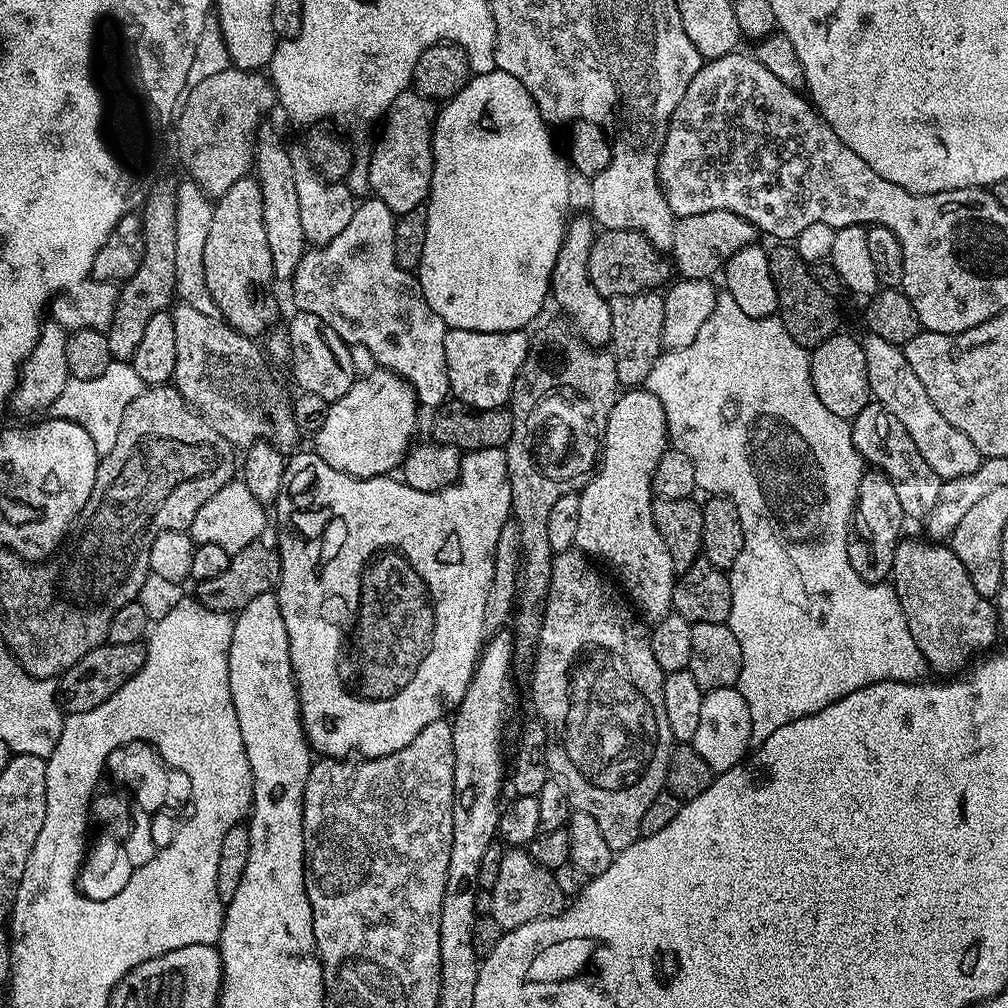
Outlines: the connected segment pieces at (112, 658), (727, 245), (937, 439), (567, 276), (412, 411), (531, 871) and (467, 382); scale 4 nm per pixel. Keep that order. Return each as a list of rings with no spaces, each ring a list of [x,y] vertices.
[[[100,644],[94,650],[82,654],[74,666],[70,666],[58,678],[59,707],[64,714],[73,716],[102,706],[126,681],[134,676],[146,662],[148,648],[139,644]]]
[[[710,210],[706,214],[681,216],[670,233],[672,239],[671,263],[685,280],[707,280],[723,269],[724,263],[738,250],[757,239],[756,227],[730,210]]]
[[[871,334],[865,337],[862,343],[866,354],[866,370],[875,403],[890,410],[890,414],[894,414],[894,418],[906,426],[906,434],[910,434],[914,446],[918,446],[918,454],[926,458],[930,470],[934,470],[941,481],[974,474],[982,461],[980,451],[974,442],[970,442],[970,438],[966,438],[966,434],[962,434],[962,430],[954,430],[954,426],[950,426],[950,422],[938,414],[934,402],[930,402],[930,394],[926,394],[926,386],[922,386],[922,382],[918,382],[918,374],[910,370],[910,362],[906,362],[903,347]]]
[[[573,215],[564,230],[564,241],[558,250],[558,258],[552,271],[551,299],[569,316],[571,327],[587,344],[594,348],[604,348],[612,343],[612,319],[610,318],[609,297],[598,294],[594,290],[594,282],[590,282],[588,263],[590,250],[596,241],[597,225],[591,215]]]
[[[386,370],[371,372],[369,376],[356,379],[350,390],[342,394],[342,398],[329,403],[326,422],[322,422],[320,429],[314,433],[314,450],[320,455],[322,462],[326,462],[326,466],[334,466],[334,470],[356,480],[395,473],[414,442],[412,435],[416,432],[416,408],[418,409],[418,401],[407,381]]]
[[[509,847],[505,851],[498,882],[495,882],[491,892],[493,894],[491,915],[494,922],[498,922],[498,926],[505,930],[526,926],[526,922],[557,916],[566,907],[566,897],[559,890],[555,875],[532,859],[532,855],[524,848]]]
[[[448,328],[444,333],[446,346],[446,374],[451,395],[464,404],[475,408],[503,408],[512,399],[514,378],[526,362],[528,342],[527,331],[479,332]]]

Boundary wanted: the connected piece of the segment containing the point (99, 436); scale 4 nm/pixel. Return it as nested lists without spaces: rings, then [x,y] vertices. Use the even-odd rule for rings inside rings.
[[[113,360],[110,366],[98,378],[89,380],[74,380],[69,378],[62,386],[62,394],[53,402],[51,415],[58,420],[69,420],[80,424],[90,438],[94,438],[94,450],[97,456],[108,456],[114,450],[114,442],[118,442],[118,426],[122,422],[122,414],[138,394],[145,389],[142,378],[134,374],[131,363]]]

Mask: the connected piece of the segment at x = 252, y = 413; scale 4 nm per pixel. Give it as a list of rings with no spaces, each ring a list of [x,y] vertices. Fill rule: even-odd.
[[[183,302],[177,303],[171,309],[171,314],[174,322],[174,354],[176,355],[172,380],[185,404],[203,416],[210,427],[222,438],[226,438],[226,442],[230,442],[237,450],[246,450],[257,440],[267,440],[269,444],[281,450],[295,449],[298,429],[294,422],[289,397],[286,398],[280,393],[280,388],[276,385],[271,370],[268,369],[269,361],[265,353],[261,349],[260,353],[252,345],[255,344],[253,337],[235,332],[217,318],[206,318],[206,314],[201,314],[199,310],[194,310],[194,306]]]

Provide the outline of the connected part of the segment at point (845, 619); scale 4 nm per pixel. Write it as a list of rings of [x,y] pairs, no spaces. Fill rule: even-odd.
[[[724,290],[717,295],[714,312],[710,314],[710,318],[706,318],[706,323],[702,325],[702,330],[698,330],[698,338],[694,338],[694,342],[690,342],[690,346],[661,351],[660,357],[654,362],[654,366],[650,370],[650,374],[646,381],[646,387],[650,394],[654,394],[654,398],[658,398],[658,402],[662,402],[662,410],[666,414],[666,426],[668,427],[668,439],[671,447],[682,450],[682,454],[686,454],[686,458],[690,458],[690,462],[694,462],[694,478],[696,479],[697,489],[699,489],[701,493],[704,491],[704,494],[728,496],[730,502],[734,502],[734,506],[738,506],[738,518],[742,518],[744,545],[742,546],[742,554],[738,554],[738,558],[732,563],[732,567],[728,572],[728,581],[730,582],[730,590],[732,591],[732,605],[730,606],[730,614],[728,615],[726,623],[728,627],[732,629],[734,638],[738,638],[738,646],[742,646],[742,658],[744,661],[742,662],[738,687],[742,694],[742,698],[746,698],[746,706],[750,706],[750,734],[752,735],[752,744],[758,746],[762,742],[766,742],[766,738],[770,738],[770,734],[774,734],[774,730],[779,730],[781,726],[786,726],[786,722],[794,722],[798,718],[806,718],[807,716],[818,714],[818,710],[822,710],[826,706],[838,702],[846,694],[850,694],[859,688],[865,688],[871,684],[886,682],[887,680],[897,680],[903,684],[923,681],[925,679],[924,672],[927,673],[929,671],[929,666],[924,660],[924,655],[918,650],[914,638],[910,634],[910,626],[906,626],[906,614],[902,614],[902,602],[898,602],[898,594],[896,593],[895,587],[867,584],[865,580],[858,578],[858,574],[854,574],[854,566],[850,566],[850,558],[848,557],[848,526],[852,523],[852,511],[856,505],[858,482],[866,470],[866,465],[854,446],[851,423],[842,418],[838,418],[838,414],[830,414],[830,410],[826,410],[826,406],[822,406],[822,401],[818,399],[818,394],[812,385],[812,358],[809,349],[803,348],[798,342],[794,342],[794,338],[790,338],[786,326],[779,318],[776,316],[768,316],[764,320],[750,318],[743,313],[741,307],[738,306],[738,302],[734,302],[732,295]]]

